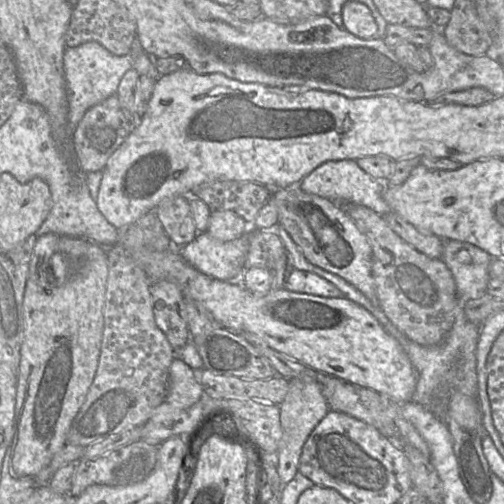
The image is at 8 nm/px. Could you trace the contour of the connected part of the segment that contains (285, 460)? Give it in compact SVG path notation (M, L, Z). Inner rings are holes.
M312 378L290 379L288 393L279 407L282 438L276 454L276 466L281 482L284 485L291 481L298 472L303 445L313 429L326 416L330 407L323 394L321 384Z

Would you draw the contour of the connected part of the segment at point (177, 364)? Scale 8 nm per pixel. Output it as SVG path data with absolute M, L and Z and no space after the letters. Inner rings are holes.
M175 356L169 369L169 390L165 401L179 408L189 408L199 401L203 388L194 371Z

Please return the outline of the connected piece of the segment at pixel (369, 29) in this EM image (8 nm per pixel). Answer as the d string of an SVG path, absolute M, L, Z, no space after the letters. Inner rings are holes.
M347 1L342 9L343 27L349 33L362 38L377 37L377 23L370 9L358 1Z

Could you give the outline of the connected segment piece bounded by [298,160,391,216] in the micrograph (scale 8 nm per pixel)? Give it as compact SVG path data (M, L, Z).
M356 160L325 162L305 176L298 186L308 194L314 194L332 200L340 205L362 205L382 216L385 216L391 211L382 196L386 187L385 181L371 177L358 166Z

